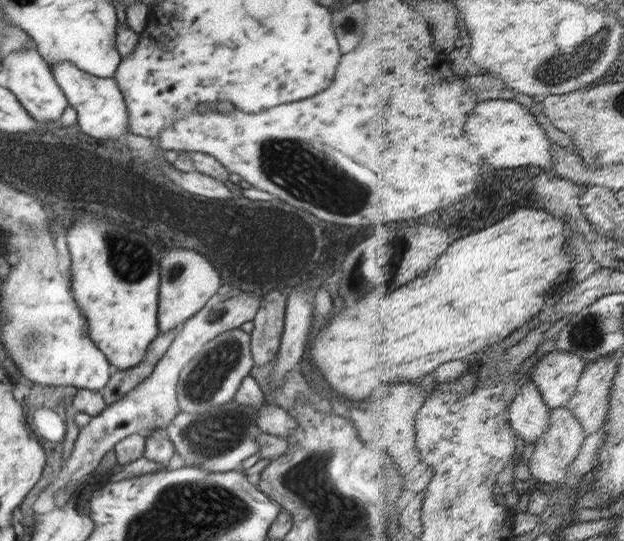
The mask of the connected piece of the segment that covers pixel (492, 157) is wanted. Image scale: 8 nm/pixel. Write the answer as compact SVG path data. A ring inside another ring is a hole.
M486 98L489 102L481 102L475 108L473 116L467 122L467 136L473 144L483 150L483 156L489 164L501 168L517 168L521 166L549 166L552 160L553 142L547 130L539 124L537 116L531 109L521 104L520 100L502 100Z

